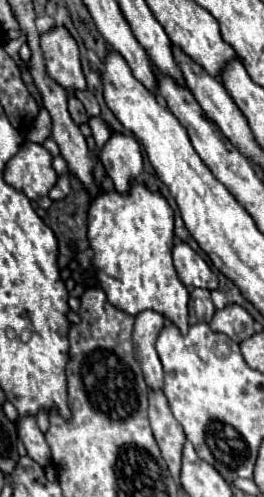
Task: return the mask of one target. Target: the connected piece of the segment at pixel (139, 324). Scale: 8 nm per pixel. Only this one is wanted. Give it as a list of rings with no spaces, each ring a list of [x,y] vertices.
[[[145,310],[135,316],[135,332],[133,332],[135,358],[141,364],[145,382],[151,392],[163,390],[163,366],[155,350],[155,342],[163,328],[163,322],[165,318],[151,310]]]

